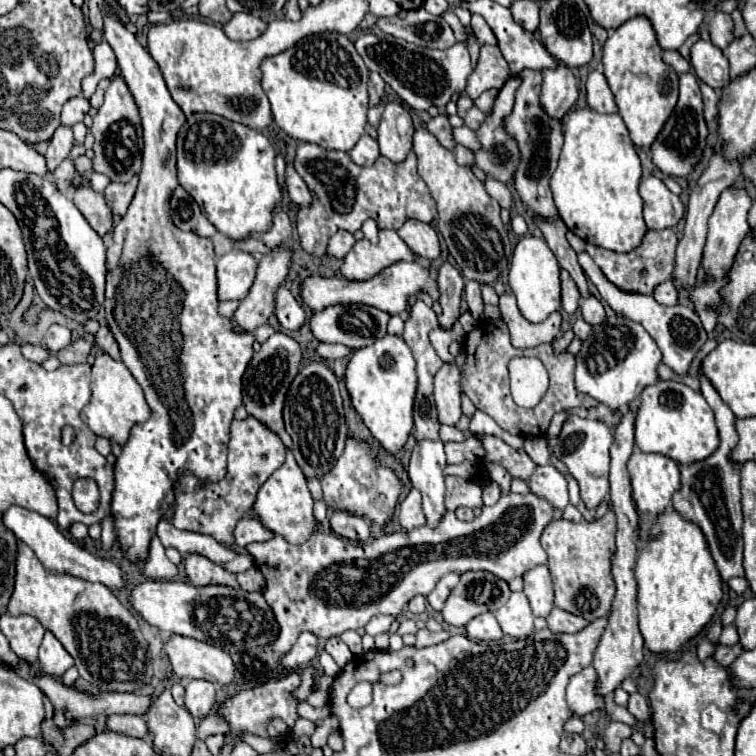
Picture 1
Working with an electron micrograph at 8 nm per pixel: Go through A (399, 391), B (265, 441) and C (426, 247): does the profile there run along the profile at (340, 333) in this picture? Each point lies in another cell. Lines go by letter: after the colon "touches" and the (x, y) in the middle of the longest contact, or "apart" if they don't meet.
A: touches (371, 344)
B: apart
C: apart

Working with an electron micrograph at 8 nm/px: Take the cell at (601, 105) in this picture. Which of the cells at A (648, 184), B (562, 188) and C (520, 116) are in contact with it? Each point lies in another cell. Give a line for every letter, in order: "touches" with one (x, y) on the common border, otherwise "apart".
A: apart
B: touches (600, 111)
C: apart

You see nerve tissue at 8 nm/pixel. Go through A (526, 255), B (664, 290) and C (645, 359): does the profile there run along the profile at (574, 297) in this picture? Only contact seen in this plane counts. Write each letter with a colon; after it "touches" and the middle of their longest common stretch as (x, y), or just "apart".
A: touches (560, 288)
B: apart
C: apart

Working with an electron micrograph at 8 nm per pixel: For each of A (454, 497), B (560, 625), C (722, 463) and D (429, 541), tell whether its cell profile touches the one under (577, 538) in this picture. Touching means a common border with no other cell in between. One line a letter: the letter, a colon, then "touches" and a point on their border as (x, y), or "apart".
A: apart
B: touches (573, 613)
C: apart
D: touches (540, 540)

